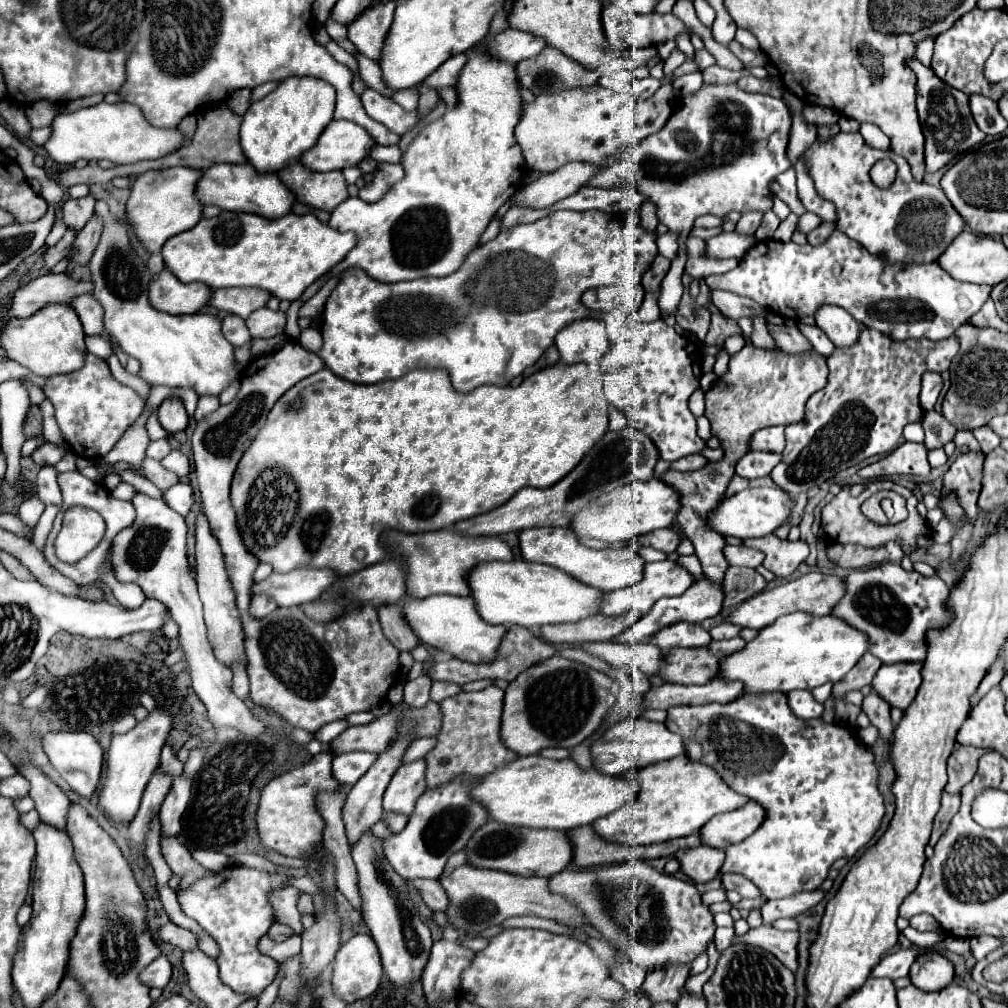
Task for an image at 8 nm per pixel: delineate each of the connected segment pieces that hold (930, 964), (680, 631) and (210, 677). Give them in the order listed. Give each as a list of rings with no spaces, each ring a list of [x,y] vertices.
[[[933,953],[931,955],[921,955],[913,967],[911,967],[911,983],[923,991],[937,991],[937,989],[943,989],[947,987],[953,977],[955,977],[955,967],[953,963],[939,955],[939,953]]]
[[[673,623],[651,635],[649,643],[659,645],[661,651],[667,651],[671,647],[703,647],[711,641],[709,633],[701,625],[693,623]]]
[[[135,493],[131,499],[137,519],[131,527],[123,529],[113,543],[113,565],[115,575],[123,583],[137,583],[143,593],[151,599],[165,603],[171,611],[173,621],[179,625],[179,649],[185,653],[191,677],[193,691],[205,703],[209,719],[215,729],[219,727],[237,727],[246,737],[255,737],[265,731],[265,725],[251,715],[247,705],[231,691],[231,671],[223,667],[207,641],[207,631],[203,623],[203,605],[197,595],[197,583],[187,573],[187,555],[185,555],[185,519],[171,511],[161,499],[153,499],[143,493]]]

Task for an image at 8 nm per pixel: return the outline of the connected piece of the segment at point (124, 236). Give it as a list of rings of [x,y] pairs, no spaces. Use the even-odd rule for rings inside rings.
[[[97,201],[95,215],[103,219],[103,233],[101,241],[89,261],[91,281],[95,285],[95,299],[103,305],[103,327],[105,333],[111,335],[111,339],[117,341],[117,345],[131,357],[135,357],[141,363],[139,377],[145,379],[149,385],[169,385],[169,387],[191,387],[197,391],[197,395],[219,395],[233,379],[237,379],[237,371],[233,367],[235,355],[231,343],[221,333],[221,321],[209,313],[195,313],[195,315],[167,315],[163,311],[157,311],[149,303],[149,281],[151,273],[147,269],[147,259],[141,251],[135,251],[131,243],[131,225],[127,219],[119,219],[109,211],[109,205],[105,201]]]

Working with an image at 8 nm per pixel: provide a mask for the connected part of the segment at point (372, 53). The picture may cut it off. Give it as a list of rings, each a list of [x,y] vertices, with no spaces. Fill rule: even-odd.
[[[379,3],[371,9],[367,9],[363,15],[359,15],[351,25],[349,25],[349,41],[369,59],[375,63],[381,61],[381,51],[385,37],[391,29],[393,23],[393,13],[395,13],[397,3]]]

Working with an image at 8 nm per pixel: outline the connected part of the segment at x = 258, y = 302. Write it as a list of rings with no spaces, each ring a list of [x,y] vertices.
[[[259,287],[215,289],[209,305],[217,307],[221,311],[235,313],[245,319],[247,315],[251,315],[251,311],[265,307],[269,299],[271,299],[271,293],[267,289],[259,289]]]

